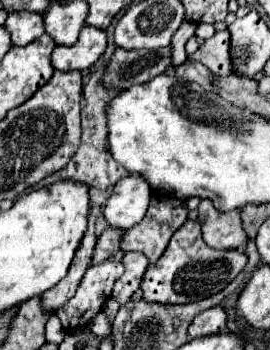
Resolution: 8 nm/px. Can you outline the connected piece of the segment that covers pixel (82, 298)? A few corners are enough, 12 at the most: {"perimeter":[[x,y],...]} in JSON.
{"perimeter":[[118,259],[84,273],[76,295],[56,315],[62,327],[84,329],[100,313],[114,281]]}

